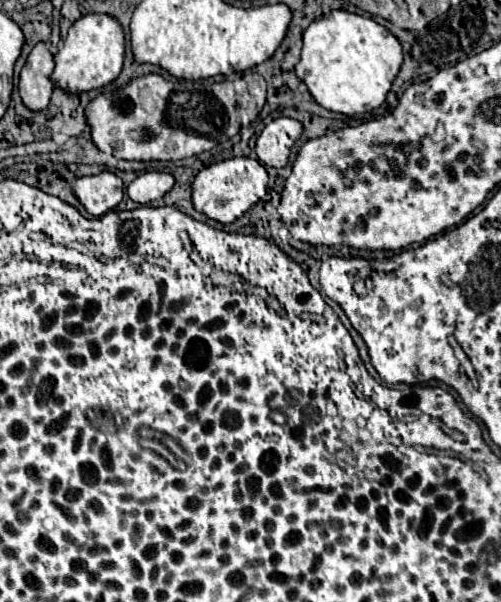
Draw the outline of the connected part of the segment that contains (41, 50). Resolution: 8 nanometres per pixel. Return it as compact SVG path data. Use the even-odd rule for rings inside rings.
M39 42L31 50L31 54L21 70L21 80L19 80L19 94L21 94L23 104L29 110L37 112L37 110L47 108L51 92L55 88L55 84L51 80L53 68L55 68L53 54L45 46L45 42Z

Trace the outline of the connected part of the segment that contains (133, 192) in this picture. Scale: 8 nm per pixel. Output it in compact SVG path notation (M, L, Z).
M145 172L127 186L127 194L137 204L159 200L173 188L175 178L165 172Z

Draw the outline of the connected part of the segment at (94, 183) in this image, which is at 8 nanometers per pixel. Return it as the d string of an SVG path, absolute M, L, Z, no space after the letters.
M101 172L95 176L77 178L73 194L83 204L87 214L99 218L113 210L123 198L123 182L113 172Z

